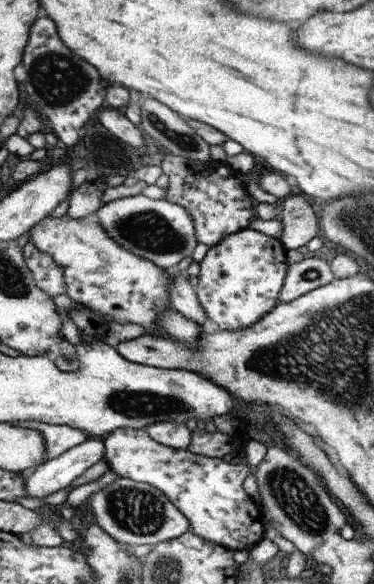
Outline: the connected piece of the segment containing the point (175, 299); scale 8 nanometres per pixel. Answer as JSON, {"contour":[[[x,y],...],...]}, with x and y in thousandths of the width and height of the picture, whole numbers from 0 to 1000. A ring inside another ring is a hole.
{"contour":[[[492,466],[463,469],[463,490],[455,491],[455,524],[481,534],[492,545],[524,551],[529,557],[545,555],[556,548],[556,536],[529,515],[521,495],[513,493],[503,474]]]}

